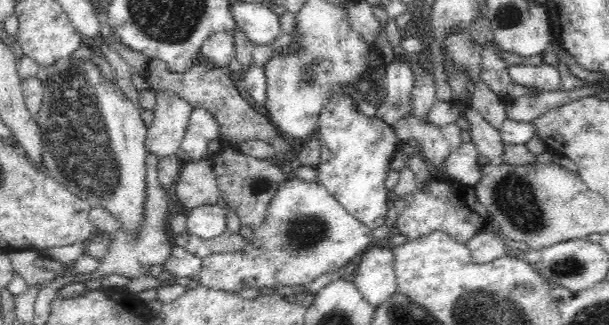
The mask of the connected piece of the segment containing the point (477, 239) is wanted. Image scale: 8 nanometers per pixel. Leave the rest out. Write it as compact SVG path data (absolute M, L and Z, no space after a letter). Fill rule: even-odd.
M491 229L480 231L465 244L471 252L471 261L477 265L493 262L509 254L504 247L504 239Z

